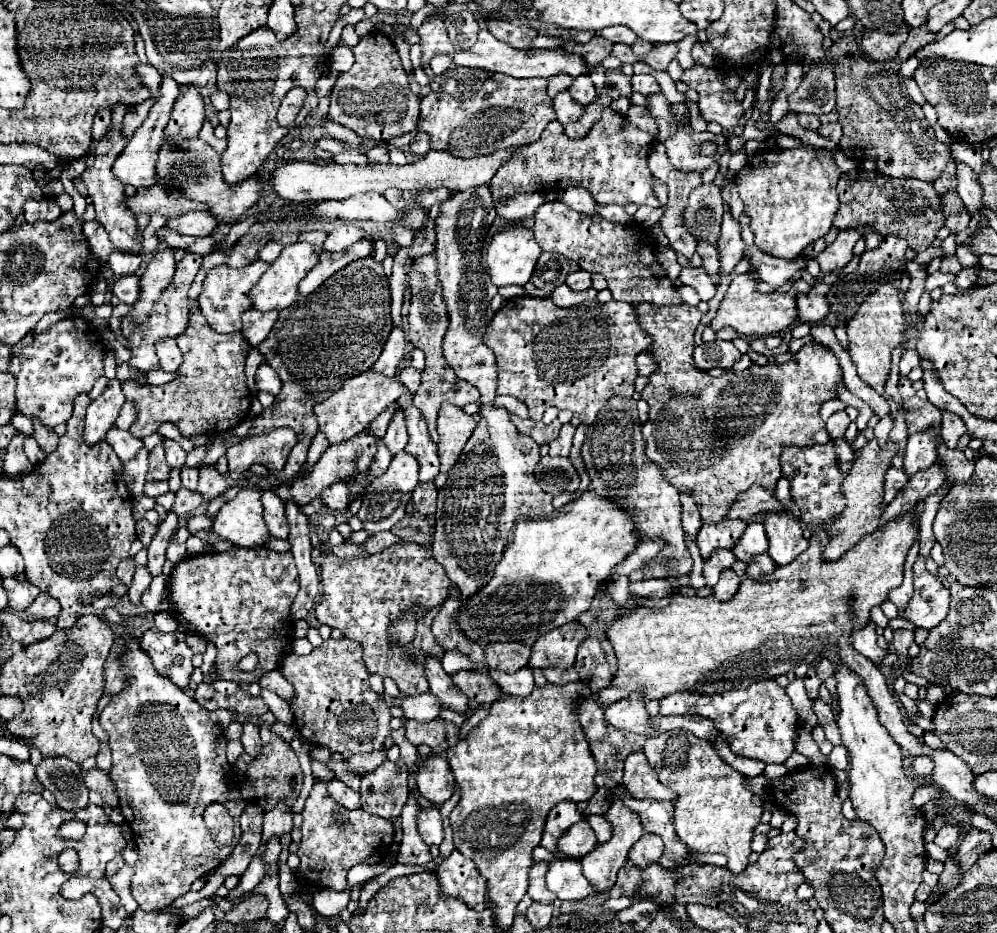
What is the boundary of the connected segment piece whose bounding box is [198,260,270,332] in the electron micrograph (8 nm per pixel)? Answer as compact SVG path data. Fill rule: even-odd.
M256 260L244 268L232 268L228 264L220 264L216 268L212 268L204 280L202 286L202 294L198 298L200 302L200 310L204 314L204 318L208 320L208 324L216 330L216 332L236 332L242 328L242 320L240 314L246 312L248 308L252 308L250 298L246 296L250 292L250 288L260 280L260 276L268 270L270 264Z

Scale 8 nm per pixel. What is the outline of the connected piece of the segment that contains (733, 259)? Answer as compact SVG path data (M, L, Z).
M730 212L724 214L718 254L720 254L720 278L718 280L726 278L734 270L734 266L740 260L744 260L744 242L740 238L740 226L734 222Z

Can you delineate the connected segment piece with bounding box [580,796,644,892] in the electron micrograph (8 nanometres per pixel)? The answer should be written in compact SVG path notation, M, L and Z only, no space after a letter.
M614 796L614 802L612 806L608 808L608 812L604 814L604 818L612 824L612 838L608 842L602 842L598 844L592 852L588 852L580 864L582 864L582 872L584 876L592 882L592 886L598 890L598 892L608 892L614 882L616 882L616 872L620 870L620 866L624 866L624 862L628 860L628 850L640 840L640 834L644 834L644 828L640 824L640 818L630 810L626 808L618 796Z

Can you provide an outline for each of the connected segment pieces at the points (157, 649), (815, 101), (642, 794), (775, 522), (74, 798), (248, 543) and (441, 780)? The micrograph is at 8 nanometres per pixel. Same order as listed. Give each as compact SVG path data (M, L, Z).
M150 628L140 638L140 646L148 652L148 656L152 658L154 670L160 676L166 676L182 690L188 688L190 674L194 670L194 666L192 666L194 652L186 644L184 632L164 634L156 628Z
M828 66L808 68L798 90L788 98L790 112L826 114L834 110L834 70Z
M632 752L624 762L624 786L626 790L638 798L652 798L652 800L676 800L676 794L666 788L658 778L652 766L648 764L642 752Z
M768 514L764 520L764 528L770 542L768 554L778 566L780 560L784 560L785 566L808 548L802 526L792 514Z
M42 758L36 768L36 778L56 796L60 808L78 810L88 806L88 786L78 762L68 758Z
M248 486L238 496L226 502L214 516L212 530L240 548L252 548L268 540L268 530L262 520L260 486Z
M428 756L418 770L418 790L432 804L444 804L454 792L454 776L444 756Z

